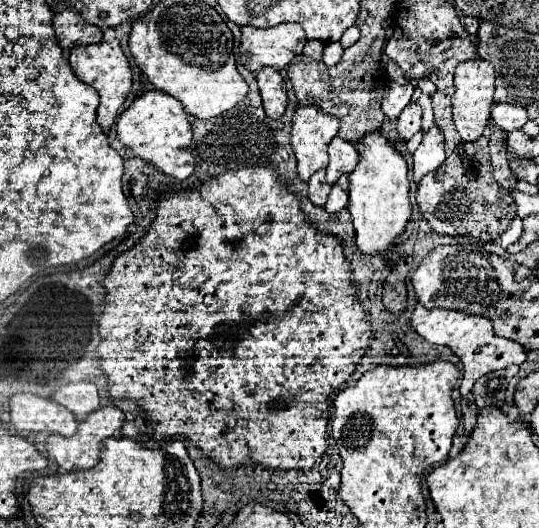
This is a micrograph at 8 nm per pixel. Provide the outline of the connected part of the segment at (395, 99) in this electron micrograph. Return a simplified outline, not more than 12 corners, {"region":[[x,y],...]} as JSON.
{"region":[[388,81],[384,115],[396,119],[410,103],[412,83]]}

